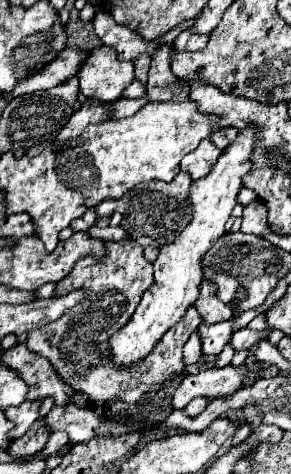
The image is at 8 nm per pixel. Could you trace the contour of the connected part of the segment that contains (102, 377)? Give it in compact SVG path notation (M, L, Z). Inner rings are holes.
M107 242L109 254L107 262L95 266L91 258L81 258L75 264L75 270L63 280L59 280L55 294L67 294L79 286L87 288L87 298L79 302L75 308L67 310L63 318L53 324L47 324L39 330L33 330L27 338L27 348L45 356L57 370L57 374L77 392L87 394L95 402L105 400L125 400L137 404L145 392L151 392L179 374L185 364L181 360L181 348L187 342L189 334L195 332L201 316L191 306L187 314L171 326L165 336L157 344L157 352L151 352L147 358L137 362L135 366L127 366L123 370L113 368L107 356L107 338L125 326L125 322L135 312L135 306L141 300L143 290L153 282L153 264L143 258L143 248L137 242Z

